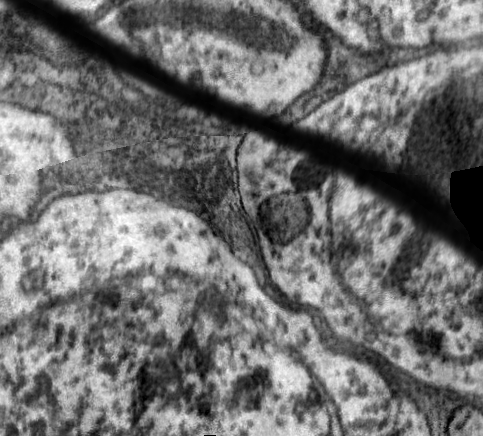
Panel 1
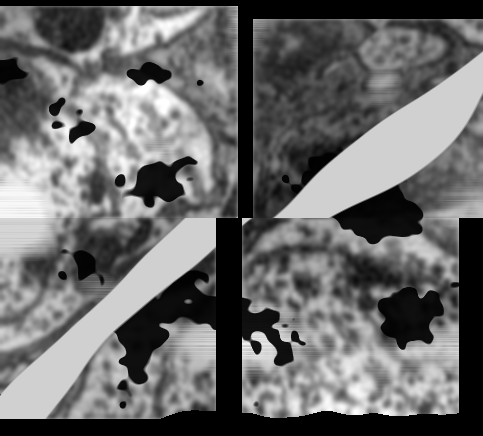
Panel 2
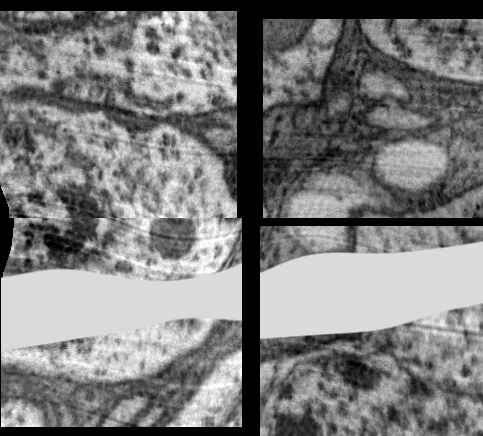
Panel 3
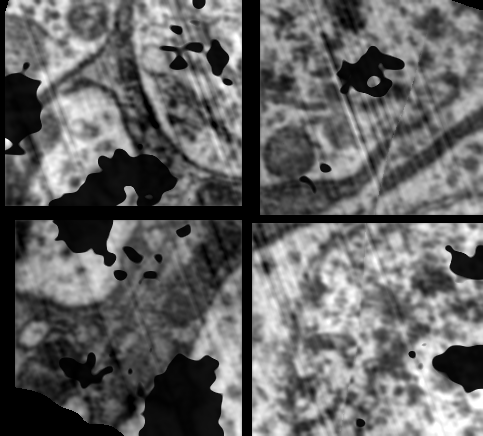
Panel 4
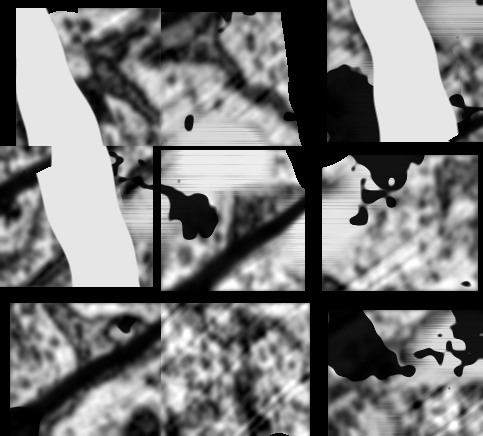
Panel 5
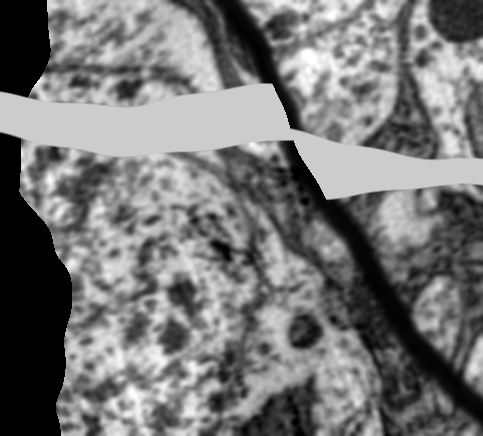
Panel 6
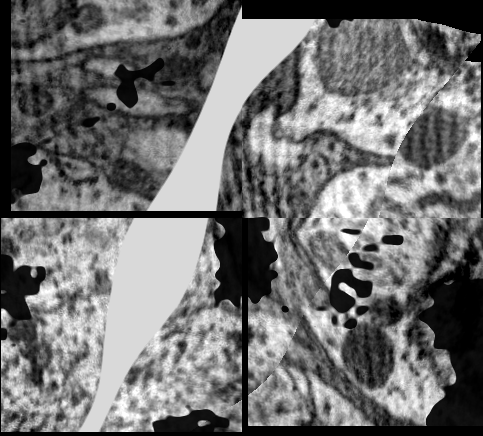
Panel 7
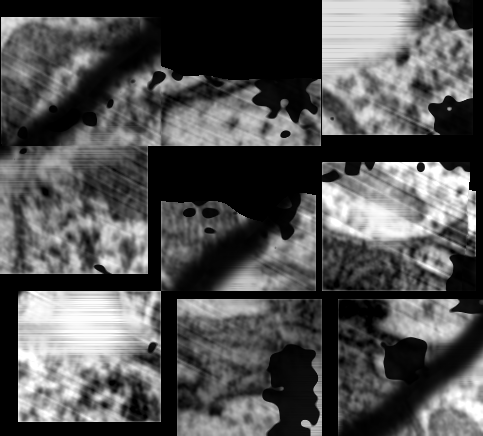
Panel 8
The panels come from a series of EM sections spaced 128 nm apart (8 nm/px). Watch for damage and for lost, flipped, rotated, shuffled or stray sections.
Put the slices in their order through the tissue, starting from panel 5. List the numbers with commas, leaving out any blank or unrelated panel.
5, 1, 4, 8, 2, 6, 7, 3

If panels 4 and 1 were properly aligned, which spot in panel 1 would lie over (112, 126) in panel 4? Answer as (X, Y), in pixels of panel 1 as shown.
(262, 96)

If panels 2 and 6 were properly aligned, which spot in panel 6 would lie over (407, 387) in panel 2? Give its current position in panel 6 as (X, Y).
(126, 371)

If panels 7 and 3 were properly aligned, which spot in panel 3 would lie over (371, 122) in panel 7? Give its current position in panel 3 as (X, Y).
(207, 74)

